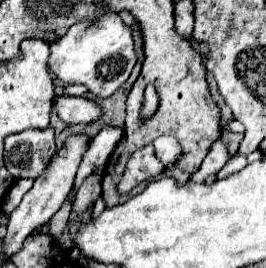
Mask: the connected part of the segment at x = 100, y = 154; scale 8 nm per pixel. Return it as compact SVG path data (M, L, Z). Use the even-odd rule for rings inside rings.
M106 127L106 129L102 129L102 131L94 137L94 141L90 143L90 147L88 147L88 151L86 151L86 155L84 155L82 163L80 163L80 167L78 167L76 183L74 183L76 189L80 187L80 183L82 183L88 175L92 175L96 169L102 169L102 167L104 167L104 163L108 161L110 153L112 153L114 147L116 147L116 143L120 141L120 137L122 137L122 129L120 129L120 127Z

